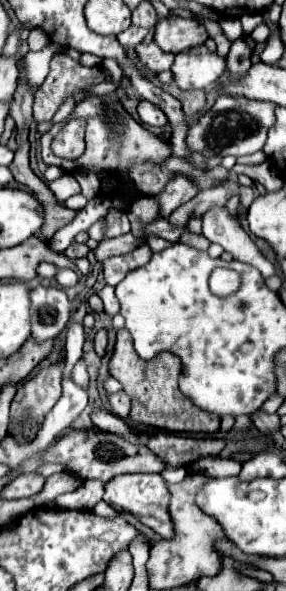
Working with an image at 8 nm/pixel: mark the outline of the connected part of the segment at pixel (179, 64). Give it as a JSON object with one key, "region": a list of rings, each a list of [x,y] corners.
{"region":[[[205,45],[185,49],[175,55],[171,65],[173,83],[187,89],[211,89],[215,81],[225,73],[225,59],[217,53],[211,53]]]}

